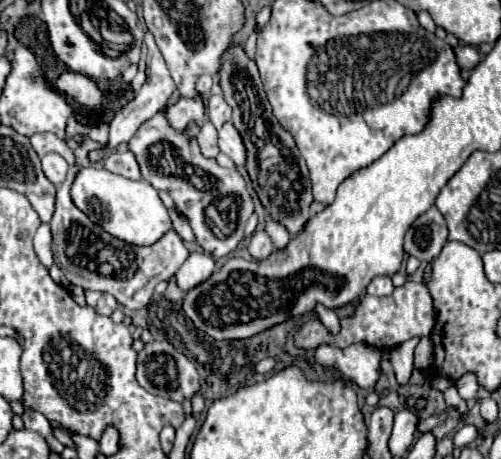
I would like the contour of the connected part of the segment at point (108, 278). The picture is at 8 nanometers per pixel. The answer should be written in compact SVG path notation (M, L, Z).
M70 167L66 181L56 193L56 211L50 221L56 261L72 285L84 291L102 291L116 297L116 301L128 309L142 309L148 305L154 287L160 281L168 281L180 265L188 259L188 249L184 247L180 235L170 229L154 245L138 247L108 235L102 227L94 225L70 199L70 185L74 181L76 167Z

